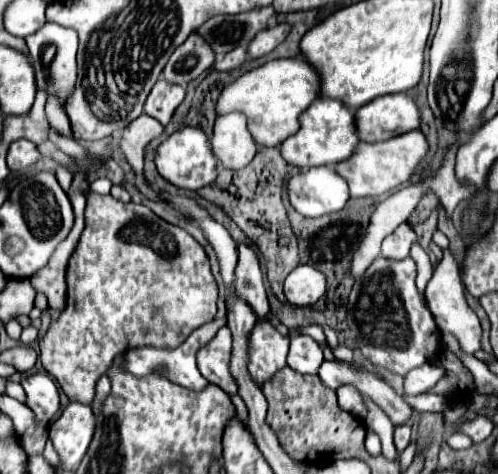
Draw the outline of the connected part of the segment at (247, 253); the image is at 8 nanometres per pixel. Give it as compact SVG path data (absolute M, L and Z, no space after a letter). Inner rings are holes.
M238 243L236 291L242 299L246 299L254 307L254 311L260 319L268 315L270 307L268 307L268 297L266 297L260 261L258 261L256 251L246 243Z

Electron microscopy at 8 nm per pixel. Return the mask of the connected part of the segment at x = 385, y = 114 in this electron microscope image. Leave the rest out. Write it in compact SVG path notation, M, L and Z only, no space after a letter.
M408 93L382 95L356 111L360 141L384 141L420 129L420 109Z

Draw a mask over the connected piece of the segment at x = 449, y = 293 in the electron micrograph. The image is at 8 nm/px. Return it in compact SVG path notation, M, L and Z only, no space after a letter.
M444 251L444 259L442 263L438 265L438 269L434 271L432 279L428 281L428 287L426 287L426 301L428 301L428 307L436 319L436 325L440 329L440 333L450 333L458 339L460 343L460 349L468 355L474 355L482 345L482 327L480 327L480 321L476 317L476 313L468 307L466 299L464 299L464 291L462 291L462 281L460 281L460 271L458 271L458 265L454 261L454 257L450 255L450 251Z

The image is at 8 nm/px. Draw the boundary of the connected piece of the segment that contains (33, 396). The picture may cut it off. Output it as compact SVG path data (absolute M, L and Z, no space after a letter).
M34 373L26 379L22 379L22 387L28 397L26 405L34 411L36 419L48 423L60 407L58 387L52 381L52 377L46 373Z

